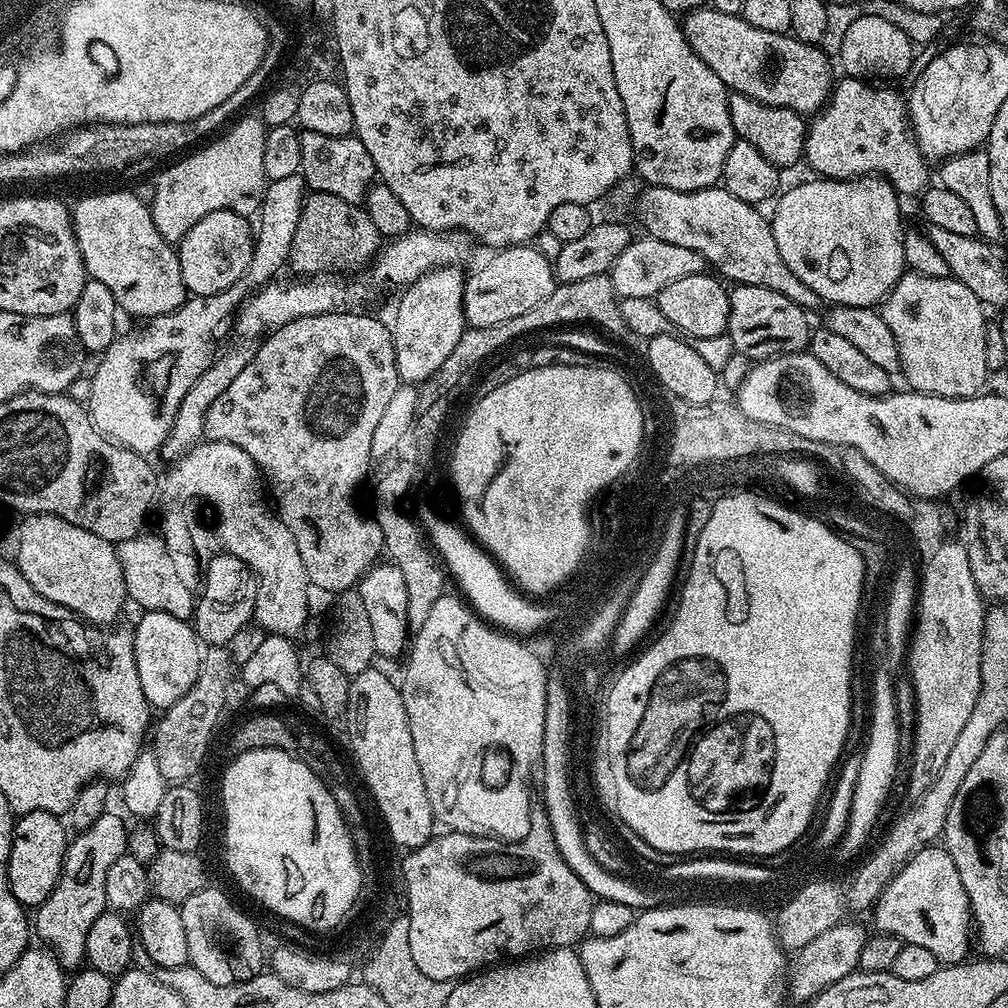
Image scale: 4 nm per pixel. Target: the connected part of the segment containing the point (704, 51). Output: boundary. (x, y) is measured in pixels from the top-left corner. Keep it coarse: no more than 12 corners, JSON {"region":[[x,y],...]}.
{"region":[[711,6],[682,27],[729,93],[801,114],[833,61]]}

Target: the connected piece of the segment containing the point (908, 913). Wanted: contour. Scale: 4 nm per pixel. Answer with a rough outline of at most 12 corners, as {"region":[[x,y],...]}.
{"region":[[947,848],[912,855],[876,899],[877,933],[941,965],[974,944]]}

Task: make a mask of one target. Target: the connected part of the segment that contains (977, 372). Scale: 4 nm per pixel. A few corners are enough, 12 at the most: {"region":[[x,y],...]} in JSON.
{"region":[[911,270],[879,305],[909,389],[977,395],[986,305]]}

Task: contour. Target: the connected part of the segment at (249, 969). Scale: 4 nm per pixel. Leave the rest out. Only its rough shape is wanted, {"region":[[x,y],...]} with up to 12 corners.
{"region":[[205,886],[179,905],[191,967],[218,986],[265,971],[255,922]]}

